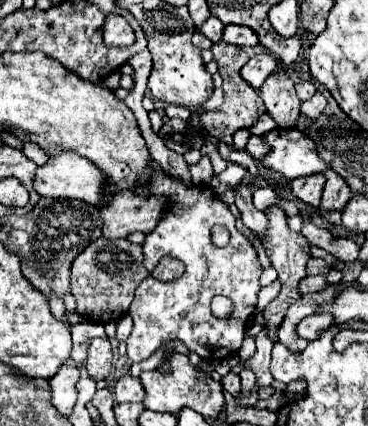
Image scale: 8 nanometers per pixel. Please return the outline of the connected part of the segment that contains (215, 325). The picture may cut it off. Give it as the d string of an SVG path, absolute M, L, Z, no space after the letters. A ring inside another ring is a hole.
M153 169L147 183L143 183L143 195L163 197L163 215L157 227L145 237L143 253L145 267L153 271L163 255L177 257L185 263L185 273L169 283L147 277L139 283L135 299L131 303L129 315L133 317L133 331L127 339L127 357L133 363L147 359L157 351L167 339L181 339L189 351L195 351L201 359L221 361L233 355L243 341L247 321L255 313L261 265L253 245L235 227L235 215L229 207L203 185L187 185L161 169ZM215 225L225 225L229 231L229 243L225 247L215 247L211 241L211 229ZM223 295L233 303L233 313L219 319L211 311L211 299Z

